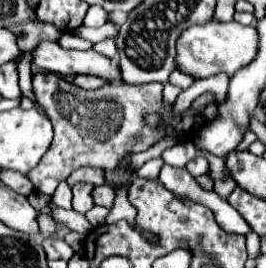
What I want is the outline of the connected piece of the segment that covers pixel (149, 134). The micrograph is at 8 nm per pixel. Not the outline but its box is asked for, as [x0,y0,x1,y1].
[26,73,218,195]

